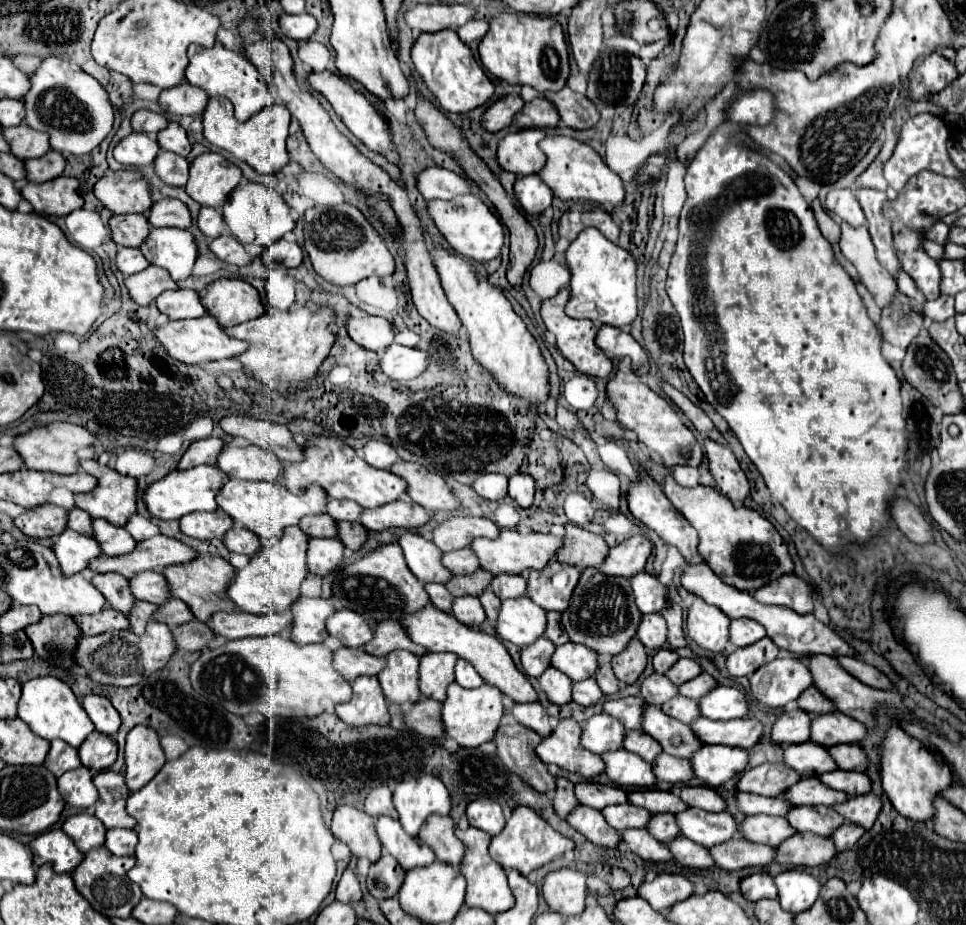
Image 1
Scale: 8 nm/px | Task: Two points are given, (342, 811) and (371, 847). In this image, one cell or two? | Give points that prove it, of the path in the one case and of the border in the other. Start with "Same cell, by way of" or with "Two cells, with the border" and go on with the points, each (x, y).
Same cell, by way of (352, 829)

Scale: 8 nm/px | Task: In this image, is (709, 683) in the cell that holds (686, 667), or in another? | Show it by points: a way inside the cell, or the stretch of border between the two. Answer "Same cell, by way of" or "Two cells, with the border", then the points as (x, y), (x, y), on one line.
Two cells, with the border (678, 685), (688, 682), (693, 678), (697, 678), (699, 674), (702, 674), (704, 672)

